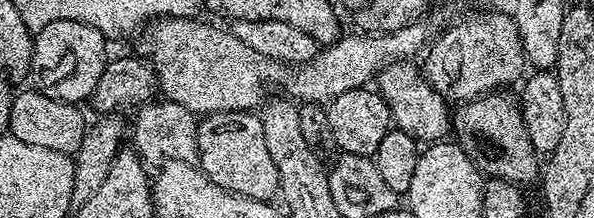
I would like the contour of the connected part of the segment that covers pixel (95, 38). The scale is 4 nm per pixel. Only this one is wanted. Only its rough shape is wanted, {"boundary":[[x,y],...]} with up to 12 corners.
{"boundary":[[77,21],[42,27],[31,80],[59,101],[91,98],[110,54]]}

